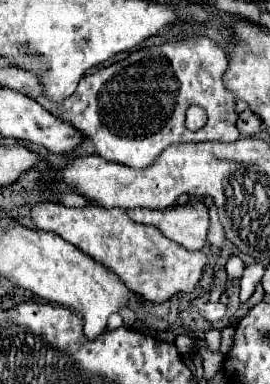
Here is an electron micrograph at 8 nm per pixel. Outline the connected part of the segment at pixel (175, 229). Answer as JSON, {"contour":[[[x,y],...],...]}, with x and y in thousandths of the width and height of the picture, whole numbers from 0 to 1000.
{"contour":[[[700,523],[693,534],[648,534],[626,544],[478,544],[470,560],[530,586],[567,586],[596,607],[670,633],[693,648],[744,648],[759,638],[759,607],[774,591],[774,555],[752,523]]]}

